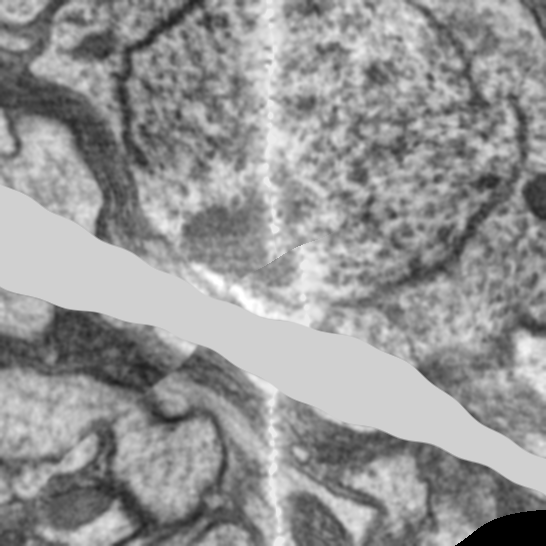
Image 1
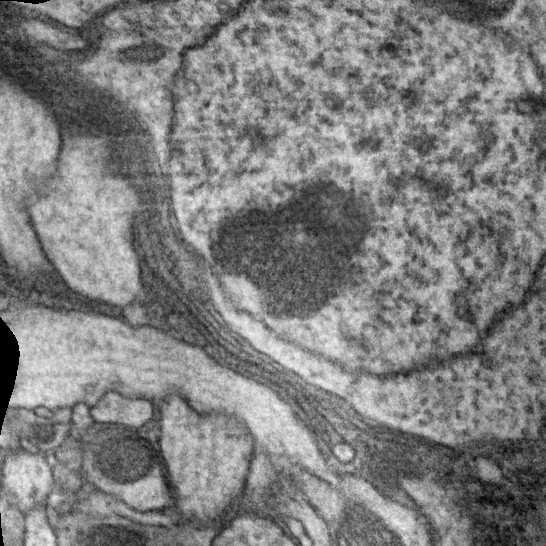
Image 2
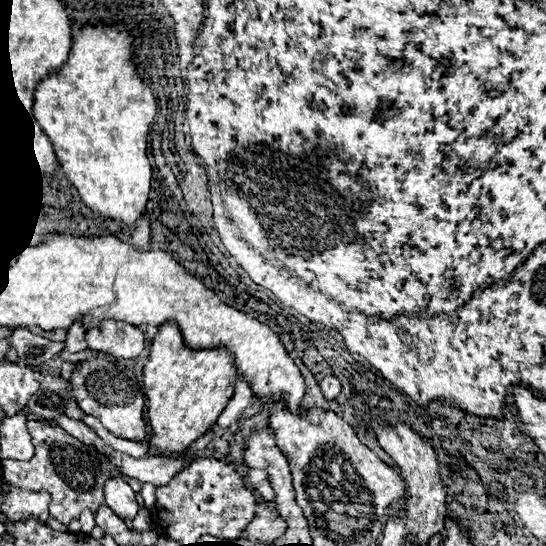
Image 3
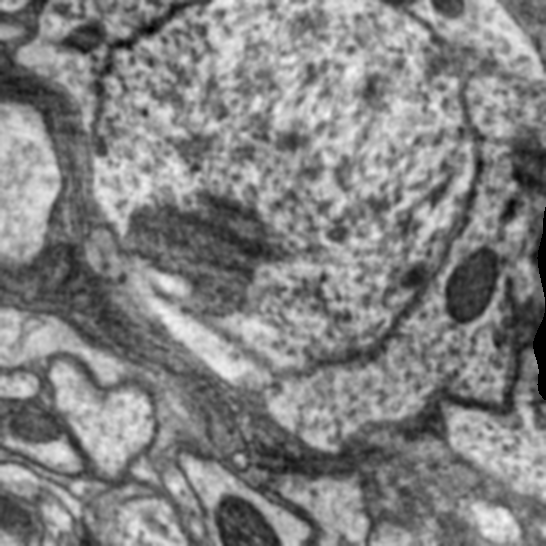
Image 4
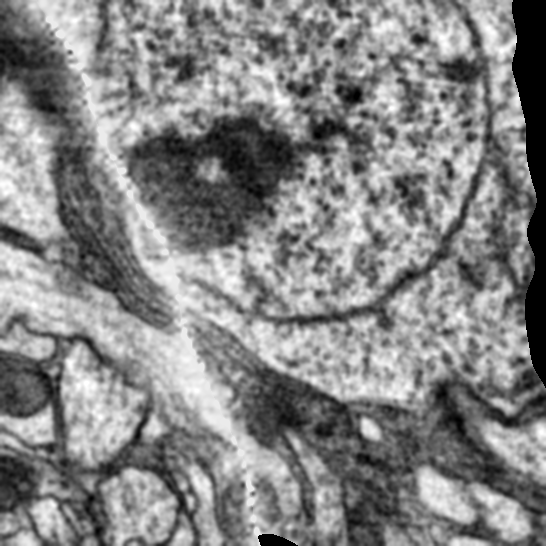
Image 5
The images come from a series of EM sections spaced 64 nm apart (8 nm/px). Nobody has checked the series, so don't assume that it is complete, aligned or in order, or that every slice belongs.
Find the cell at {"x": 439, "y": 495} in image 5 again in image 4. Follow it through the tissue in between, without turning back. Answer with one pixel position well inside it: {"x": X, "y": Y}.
{"x": 495, "y": 522}

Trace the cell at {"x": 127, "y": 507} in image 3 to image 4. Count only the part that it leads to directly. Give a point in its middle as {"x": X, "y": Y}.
{"x": 56, "y": 519}

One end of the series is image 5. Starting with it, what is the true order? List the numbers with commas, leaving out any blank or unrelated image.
5, 2, 3, 1, 4

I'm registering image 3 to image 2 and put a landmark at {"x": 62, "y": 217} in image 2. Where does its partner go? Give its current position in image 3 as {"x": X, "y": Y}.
{"x": 76, "y": 128}

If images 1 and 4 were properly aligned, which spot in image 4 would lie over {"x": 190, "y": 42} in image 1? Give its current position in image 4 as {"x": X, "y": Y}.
{"x": 168, "y": 48}

